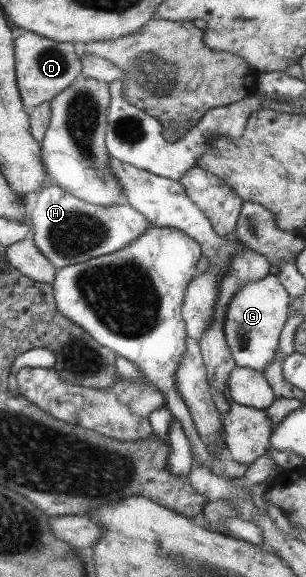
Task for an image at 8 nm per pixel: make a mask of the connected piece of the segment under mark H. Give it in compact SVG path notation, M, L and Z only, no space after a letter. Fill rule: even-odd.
M49 182L39 190L36 200L30 217L33 225L31 239L39 253L56 270L113 253L151 226L125 202L109 207L91 205Z

